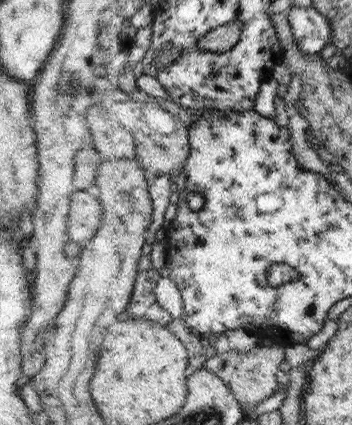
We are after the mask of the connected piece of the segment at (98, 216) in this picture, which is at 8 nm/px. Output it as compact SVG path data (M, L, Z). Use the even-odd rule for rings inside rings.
M74 189L69 203L67 230L70 241L86 245L102 223L101 201L94 190Z

